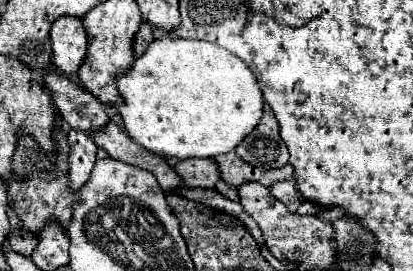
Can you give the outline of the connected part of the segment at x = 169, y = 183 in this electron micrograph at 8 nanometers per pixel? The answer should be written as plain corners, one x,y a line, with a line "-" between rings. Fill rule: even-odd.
109,121
101,129
89,131
89,137
93,139
93,143
97,147
105,149
109,157
135,165
145,171
151,171
157,177
157,183
161,185
163,191
173,191
175,187
183,185
177,179
177,173
171,169
171,165
161,155
155,155
155,153
139,147
137,143
133,143
131,137
125,131
121,131
113,121

